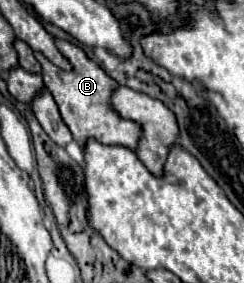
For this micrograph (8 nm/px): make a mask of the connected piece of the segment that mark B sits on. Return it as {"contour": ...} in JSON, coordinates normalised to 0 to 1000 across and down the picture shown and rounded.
{"contour":[[[225,138],[225,159],[291,216],[299,230],[291,258],[242,244],[234,230],[209,230],[209,216],[184,208],[168,187],[143,187],[143,201],[176,237],[184,314],[225,343],[250,413],[266,442],[291,456],[316,512],[340,527],[357,491],[398,491],[422,512],[504,512],[529,527],[561,527],[561,505],[578,491],[578,442],[537,420],[488,413],[455,371],[455,336],[488,307],[488,293],[455,279],[389,216],[373,216],[332,166],[283,145],[250,145],[250,138]]]}

